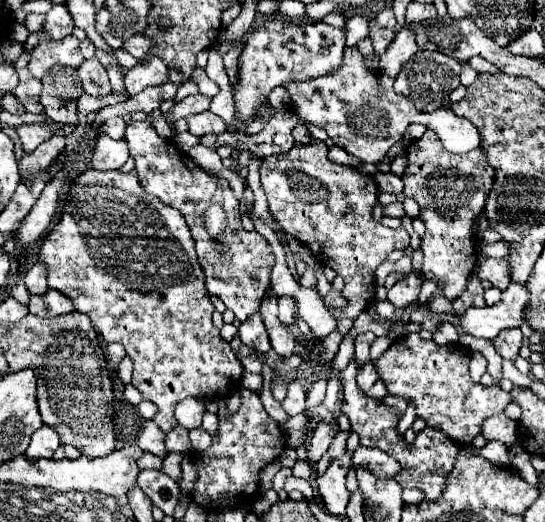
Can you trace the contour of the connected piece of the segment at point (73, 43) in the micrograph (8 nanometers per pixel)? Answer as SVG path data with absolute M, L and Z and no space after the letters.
M41 36L41 42L31 52L29 70L35 78L43 78L53 66L71 66L77 68L83 62L79 40L75 36L65 36L61 40L47 40Z

